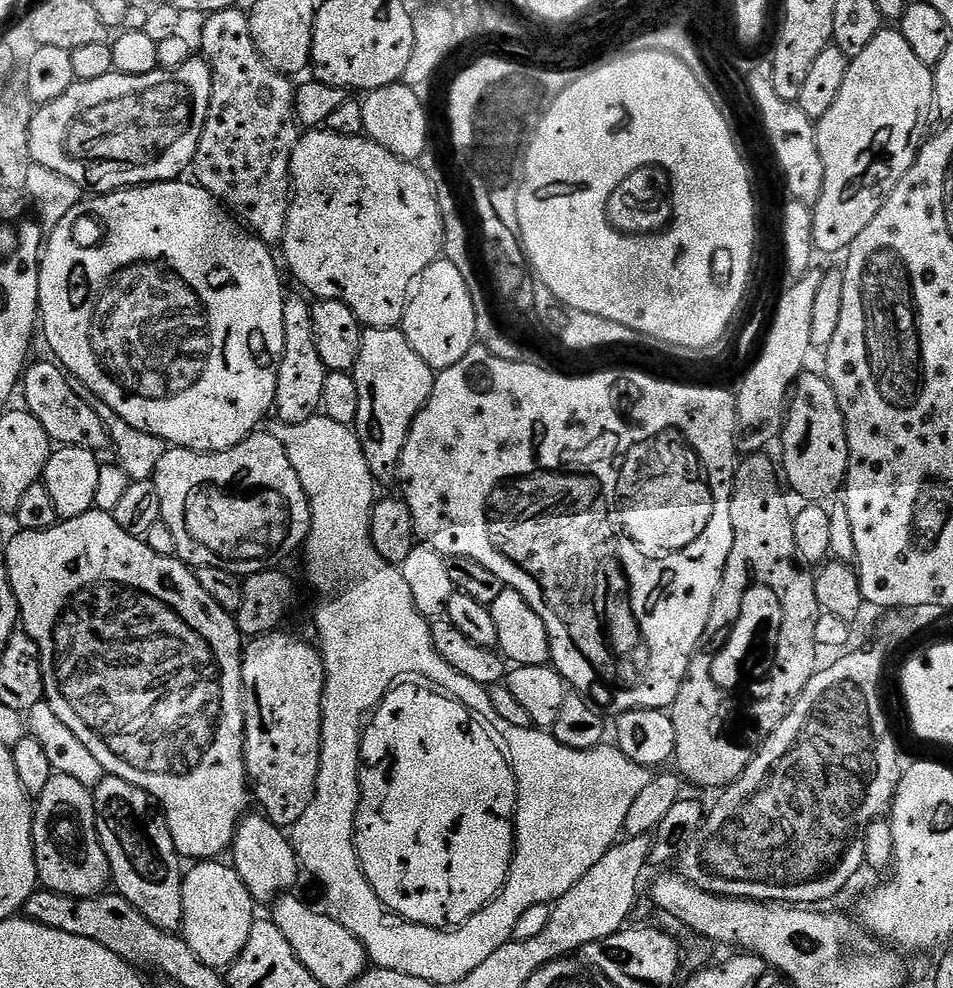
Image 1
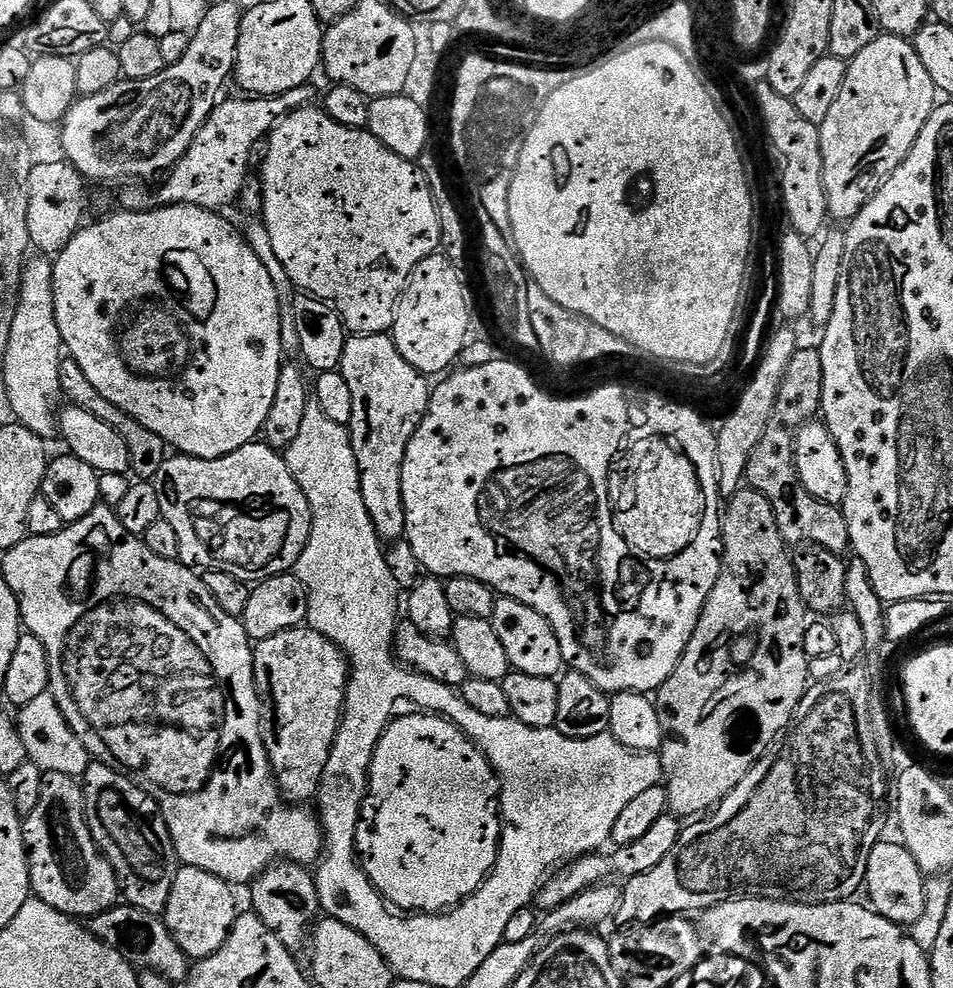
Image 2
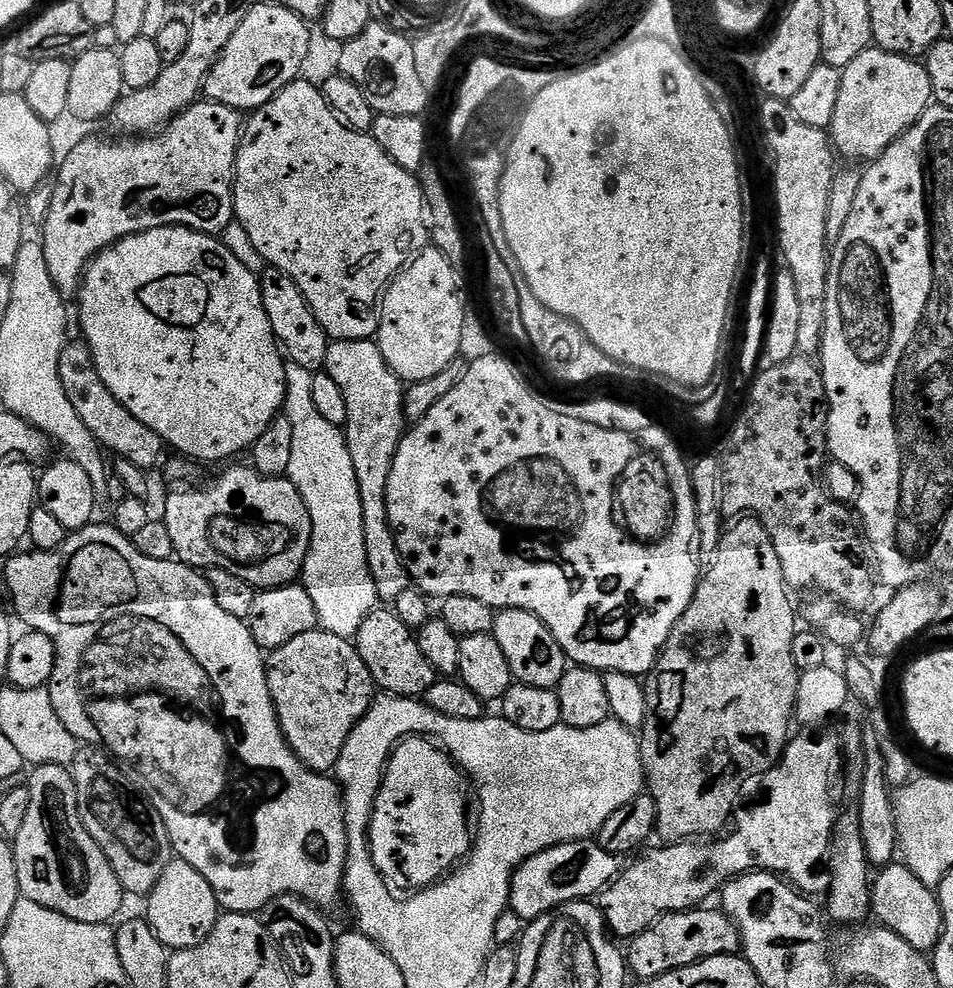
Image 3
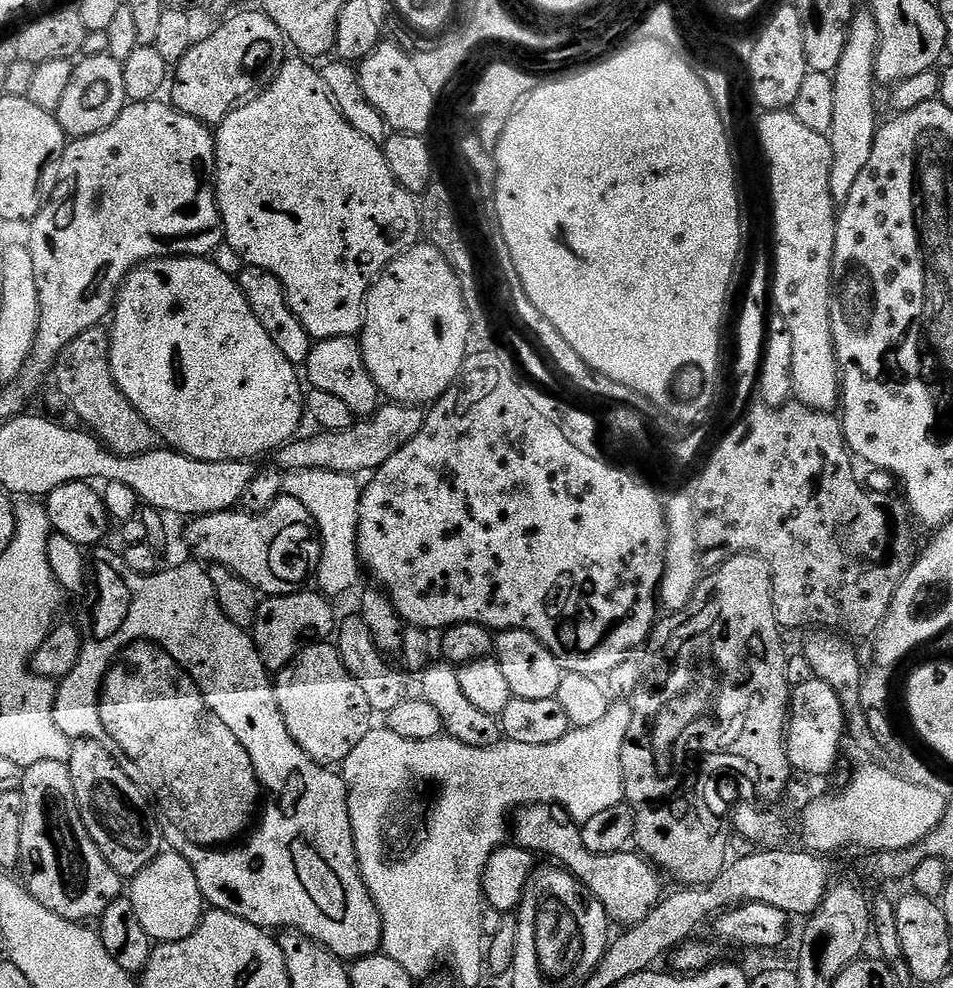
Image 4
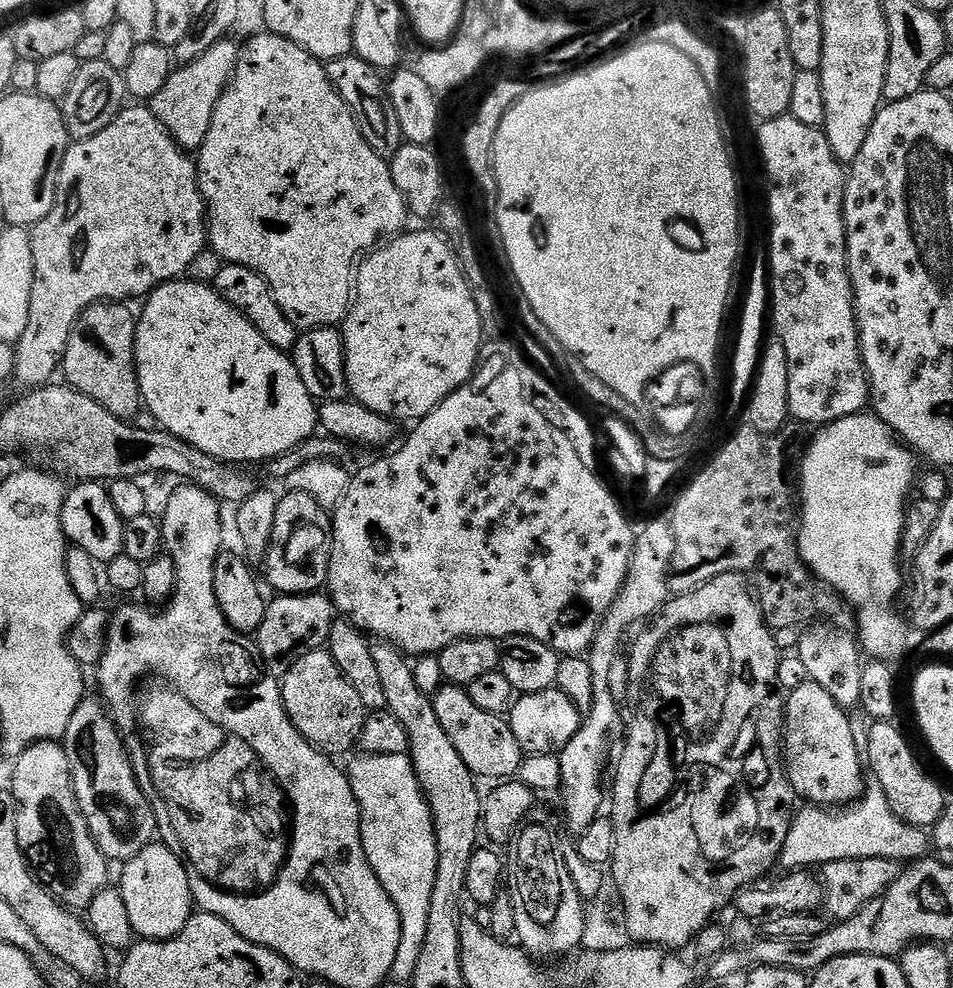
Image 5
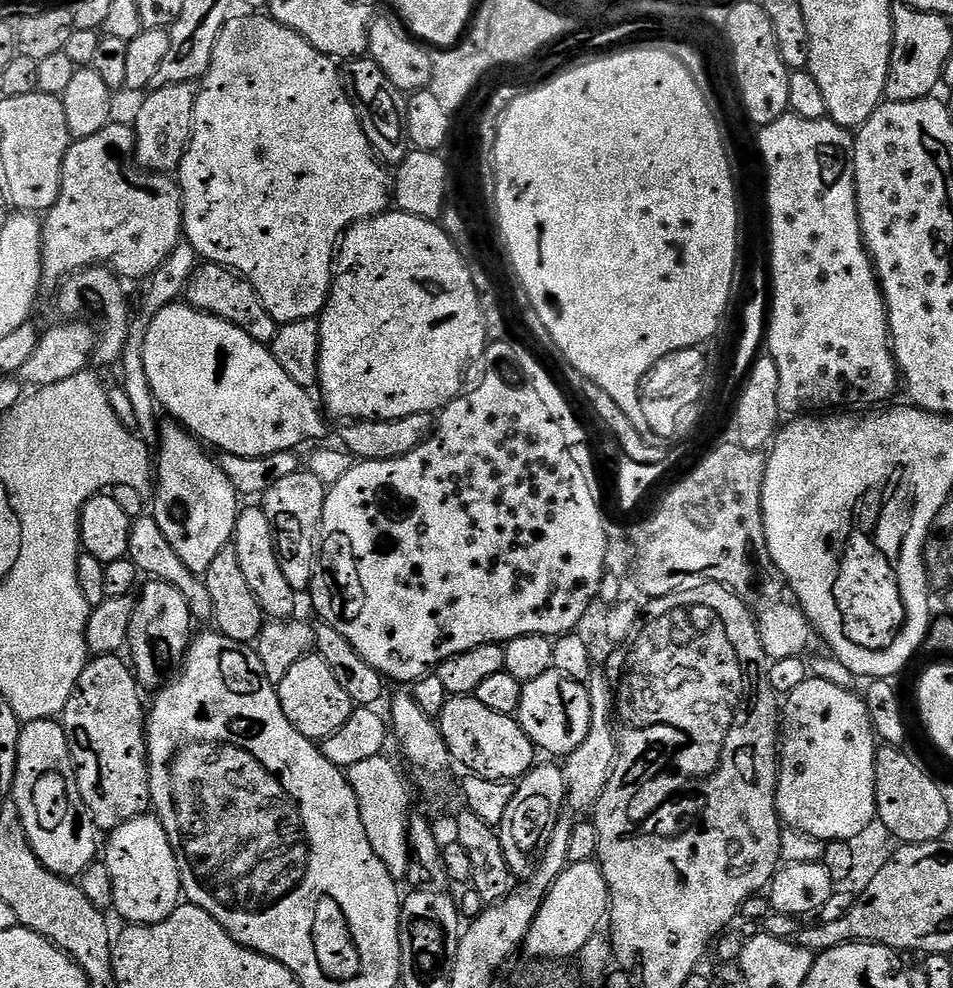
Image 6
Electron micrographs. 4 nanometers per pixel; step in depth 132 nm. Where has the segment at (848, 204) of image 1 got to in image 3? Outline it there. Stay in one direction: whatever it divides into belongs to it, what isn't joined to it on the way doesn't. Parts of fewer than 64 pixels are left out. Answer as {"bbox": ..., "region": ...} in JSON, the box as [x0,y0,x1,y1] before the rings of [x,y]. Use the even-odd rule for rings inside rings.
{"bbox":[830,46,932,162],"region":[[[869,46],[842,70],[842,91],[830,129],[835,151],[848,162],[876,160],[932,103],[930,78],[919,59]]]}

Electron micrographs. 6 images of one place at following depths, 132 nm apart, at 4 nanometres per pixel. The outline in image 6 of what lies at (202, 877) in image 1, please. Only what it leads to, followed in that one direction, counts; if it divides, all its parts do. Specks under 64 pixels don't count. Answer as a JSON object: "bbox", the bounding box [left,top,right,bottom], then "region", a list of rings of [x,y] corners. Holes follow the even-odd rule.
{"bbox":[102,815,182,925],"region":[[[155,815],[135,816],[118,828],[111,829],[108,849],[103,849],[102,862],[110,870],[110,882],[114,882],[114,912],[129,925],[157,924],[182,903],[180,871],[170,838]]]}

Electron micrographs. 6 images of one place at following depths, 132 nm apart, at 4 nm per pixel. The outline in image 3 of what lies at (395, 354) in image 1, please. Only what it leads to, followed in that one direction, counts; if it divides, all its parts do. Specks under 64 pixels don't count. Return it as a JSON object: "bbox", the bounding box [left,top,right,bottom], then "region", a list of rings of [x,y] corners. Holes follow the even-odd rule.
{"bbox":[323,339,410,602],"region":[[[375,339],[332,340],[326,350],[323,371],[338,382],[338,390],[342,390],[342,398],[346,398],[346,435],[354,474],[358,478],[358,498],[362,498],[362,534],[366,534],[370,578],[374,578],[377,597],[384,602],[394,602],[402,590],[410,587],[408,567],[400,557],[386,510],[386,484],[390,482],[392,463],[406,431],[406,388],[394,370],[386,366],[386,358],[382,358],[382,350]]]}

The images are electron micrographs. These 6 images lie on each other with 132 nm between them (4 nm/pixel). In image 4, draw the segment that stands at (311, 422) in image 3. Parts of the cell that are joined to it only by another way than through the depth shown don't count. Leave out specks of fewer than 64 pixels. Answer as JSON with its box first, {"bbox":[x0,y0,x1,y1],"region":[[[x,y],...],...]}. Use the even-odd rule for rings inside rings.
{"bbox":[284,466,362,598],"region":[[[305,466],[303,468],[298,468],[292,471],[289,471],[284,478],[284,492],[287,495],[293,496],[294,498],[298,498],[306,507],[310,510],[310,514],[316,520],[316,530],[320,538],[320,562],[318,567],[314,572],[314,580],[316,576],[316,580],[320,585],[318,585],[319,591],[323,593],[323,595],[329,598],[335,598],[335,596],[340,596],[343,592],[348,592],[352,587],[356,584],[356,579],[359,578],[360,572],[362,573],[362,561],[360,559],[360,548],[356,545],[356,540],[358,539],[358,518],[360,517],[360,494],[362,491],[362,484],[355,475],[349,474],[347,472],[337,472],[331,468],[326,468],[323,466]]]}

